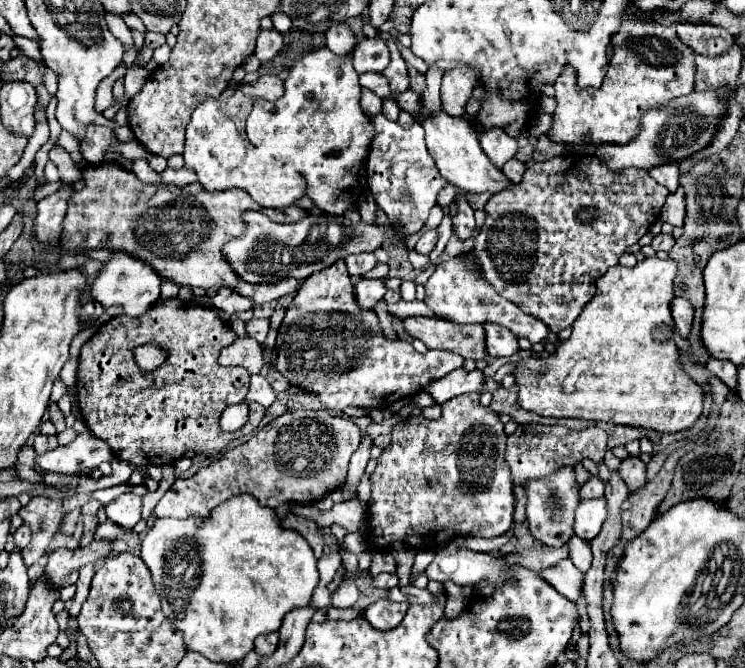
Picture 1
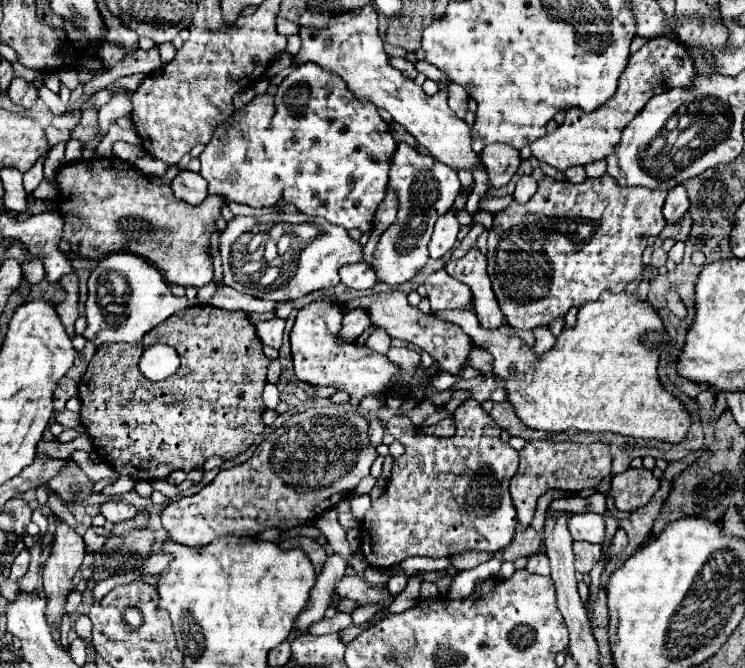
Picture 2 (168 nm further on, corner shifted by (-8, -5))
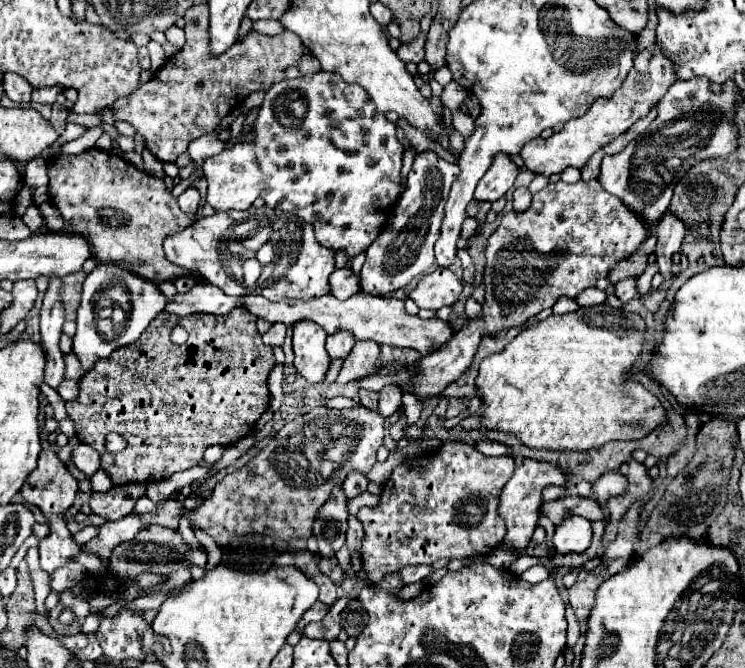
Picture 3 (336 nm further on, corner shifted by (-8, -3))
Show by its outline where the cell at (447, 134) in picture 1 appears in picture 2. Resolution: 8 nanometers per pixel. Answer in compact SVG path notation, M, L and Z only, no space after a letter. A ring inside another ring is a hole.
M373 5L343 11L341 15L335 15L327 27L321 29L299 27L299 35L303 39L303 47L299 55L293 57L292 67L311 61L325 67L327 71L337 73L347 83L347 89L353 91L353 95L357 95L357 99L361 99L363 103L371 101L375 107L387 109L391 117L399 125L403 125L435 159L439 159L455 171L473 171L473 167L479 161L479 155L471 149L471 127L449 109L445 87L439 89L435 97L429 97L419 85L407 79L401 71L393 69L393 65L389 63L389 55L383 49L383 41L379 39L377 11Z

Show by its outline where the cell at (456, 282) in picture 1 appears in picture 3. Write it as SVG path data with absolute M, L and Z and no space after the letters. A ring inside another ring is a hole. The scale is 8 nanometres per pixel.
M437 267L433 273L425 275L409 297L419 305L419 309L441 309L451 307L463 291L461 281L451 269Z

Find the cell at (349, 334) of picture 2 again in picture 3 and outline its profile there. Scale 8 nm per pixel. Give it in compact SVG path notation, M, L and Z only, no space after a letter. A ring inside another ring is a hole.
M339 331L327 337L327 351L331 359L339 359L339 357L347 357L351 353L355 345L355 337L349 331Z

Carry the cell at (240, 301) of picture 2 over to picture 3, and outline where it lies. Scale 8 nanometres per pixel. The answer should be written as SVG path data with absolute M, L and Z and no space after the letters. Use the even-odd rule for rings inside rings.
M197 283L189 293L177 293L167 301L167 311L175 315L189 313L211 313L211 315L227 315L233 309L241 307L241 297L225 295L219 287L209 283Z

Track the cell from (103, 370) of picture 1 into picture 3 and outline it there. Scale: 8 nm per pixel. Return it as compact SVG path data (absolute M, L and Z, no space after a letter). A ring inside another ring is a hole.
M243 307L223 317L201 313L181 317L163 311L161 333L145 331L137 345L117 349L117 353L111 353L107 359L99 359L93 369L79 379L79 397L67 403L67 413L75 421L79 441L99 451L101 469L111 475L113 485L161 481L177 471L199 465L209 445L217 443L227 447L253 431L257 419L269 407L267 375L273 365L275 357L271 347L261 341L255 317ZM175 327L187 329L187 343L175 345L171 341L171 331ZM111 431L127 441L121 453L111 453L105 447L105 437Z

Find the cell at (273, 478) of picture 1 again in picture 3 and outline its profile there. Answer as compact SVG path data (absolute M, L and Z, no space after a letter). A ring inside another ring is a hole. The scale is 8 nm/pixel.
M361 405L351 409L329 409L329 407L315 407L305 415L295 417L293 421L285 423L277 431L277 435L269 437L269 443L251 459L245 467L225 475L213 489L213 493L195 509L185 509L185 517L191 523L191 529L201 529L217 543L227 545L235 535L267 535L271 539L295 539L295 537L311 537L315 513L329 501L335 487L341 487L351 471L359 471L367 475L377 461L377 449L383 445L383 427L385 419L371 409Z

